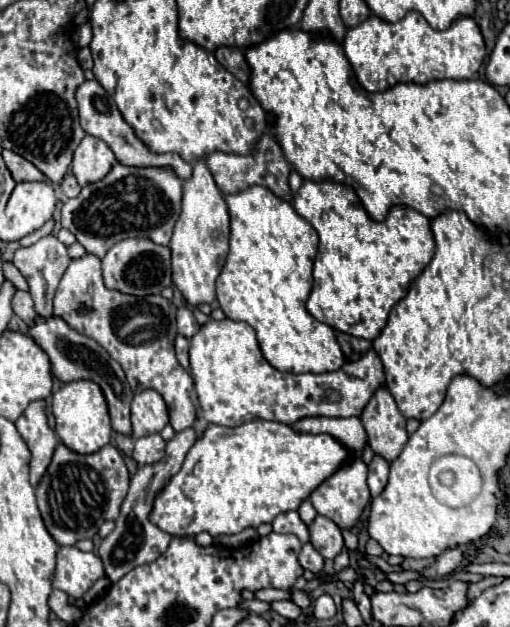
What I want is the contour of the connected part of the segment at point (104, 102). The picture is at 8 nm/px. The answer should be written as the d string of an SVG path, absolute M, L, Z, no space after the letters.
M85 81L79 89L77 89L77 103L79 103L79 117L81 117L81 127L87 135L93 135L101 141L105 141L109 145L109 149L115 153L117 161L121 165L129 165L129 167L169 167L173 169L173 173L179 179L189 179L191 177L191 163L183 161L177 153L155 153L151 151L133 131L133 127L123 119L123 115L119 113L113 97L99 85L99 81Z

